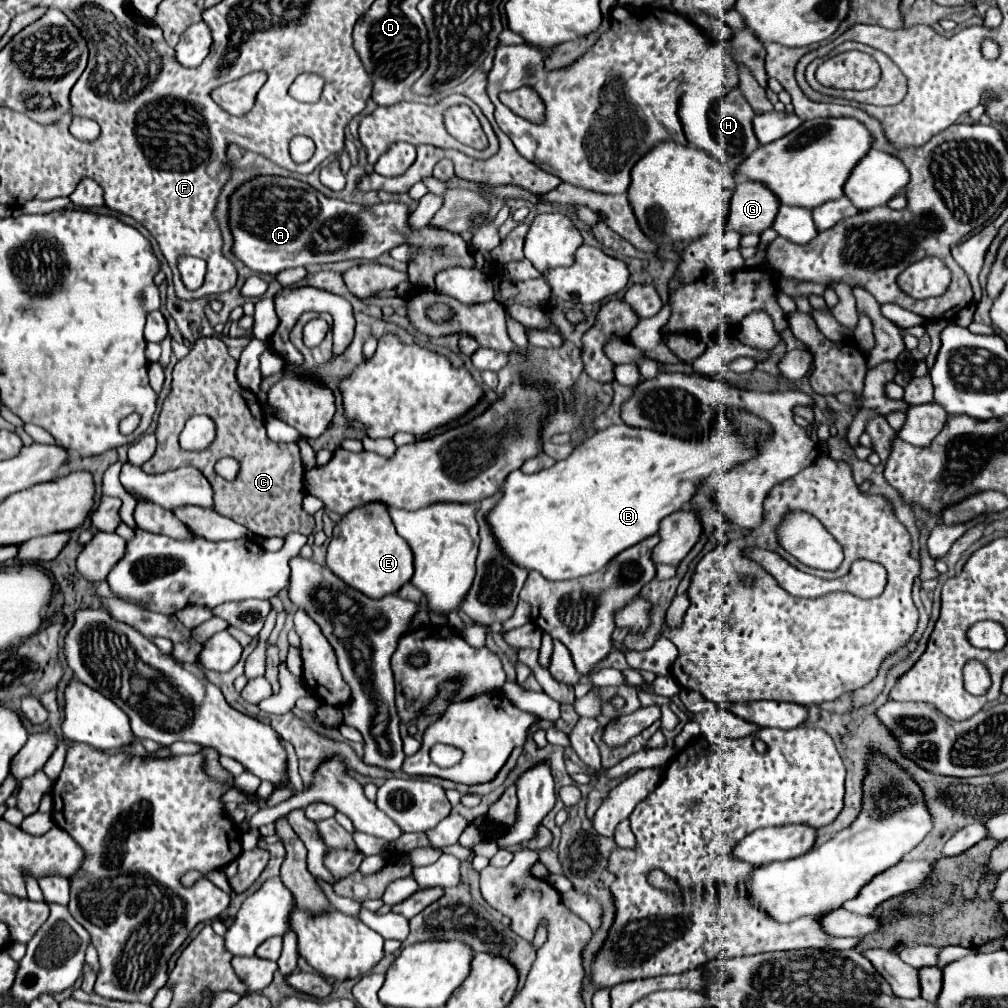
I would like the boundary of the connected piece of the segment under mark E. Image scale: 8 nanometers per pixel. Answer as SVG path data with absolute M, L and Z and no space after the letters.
M372 502L348 512L336 526L326 554L328 568L352 588L364 592L370 598L382 598L394 594L406 584L412 574L412 550L406 540L396 532L388 506L384 502Z

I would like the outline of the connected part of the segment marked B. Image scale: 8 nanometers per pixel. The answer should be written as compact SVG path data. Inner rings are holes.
M742 412L732 416L732 420L730 416L720 414L712 434L694 442L664 436L654 430L630 428L626 424L608 426L606 430L584 440L568 458L556 462L548 470L540 470L536 474L514 470L504 482L504 496L486 516L492 536L496 544L500 544L504 556L528 572L540 572L546 580L572 580L598 572L622 550L642 542L648 536L654 536L660 522L672 512L680 510L694 496L698 482L710 474L724 474L752 456L752 442L748 442L744 434L736 432L736 422L744 430L768 428L768 424L762 420Z

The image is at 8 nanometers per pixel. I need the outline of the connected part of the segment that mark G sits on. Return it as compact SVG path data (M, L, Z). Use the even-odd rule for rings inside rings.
M744 180L736 186L728 226L740 234L762 234L772 226L780 202L760 182Z

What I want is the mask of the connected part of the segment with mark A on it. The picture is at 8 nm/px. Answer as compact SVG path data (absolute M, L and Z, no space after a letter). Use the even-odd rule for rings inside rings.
M254 176L234 190L230 196L230 232L234 238L232 254L254 272L278 274L286 268L326 264L340 260L376 260L380 254L390 252L398 244L412 242L414 230L408 224L410 206L402 202L378 202L374 206L362 206L328 198L314 190L310 184L282 178L282 176Z

